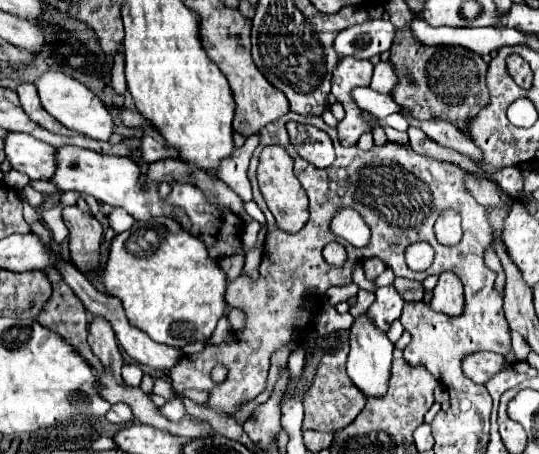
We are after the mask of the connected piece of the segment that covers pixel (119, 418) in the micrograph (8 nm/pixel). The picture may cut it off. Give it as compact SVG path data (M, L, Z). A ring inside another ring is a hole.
M114 404L106 414L106 420L112 424L126 424L126 422L134 422L136 418L132 416L132 408L128 408L128 404Z

